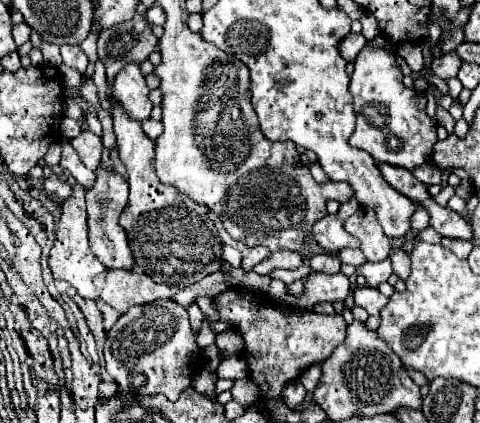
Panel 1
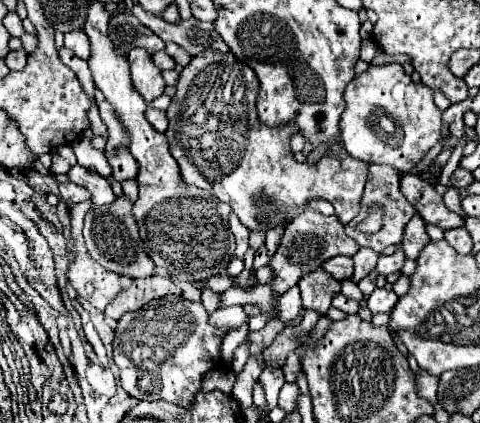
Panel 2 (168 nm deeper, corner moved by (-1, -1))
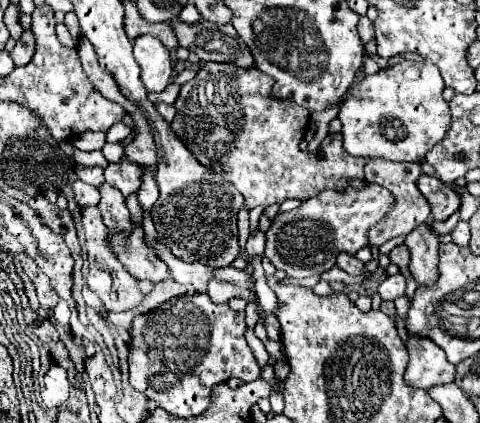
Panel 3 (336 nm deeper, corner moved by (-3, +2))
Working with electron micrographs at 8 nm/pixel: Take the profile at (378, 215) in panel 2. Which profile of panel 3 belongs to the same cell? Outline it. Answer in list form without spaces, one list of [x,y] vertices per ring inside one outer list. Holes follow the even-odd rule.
[[[368,184],[360,189],[340,191],[320,191],[316,197],[304,201],[298,209],[290,213],[280,213],[274,217],[272,227],[266,233],[266,257],[270,263],[284,271],[288,277],[314,277],[322,275],[330,267],[334,267],[338,253],[346,251],[354,255],[358,249],[368,245],[364,233],[368,227],[376,225],[384,219],[392,207],[394,197],[388,189],[377,184]]]

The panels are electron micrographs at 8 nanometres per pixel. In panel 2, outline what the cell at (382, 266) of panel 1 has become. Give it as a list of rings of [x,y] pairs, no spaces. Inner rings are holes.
[[[396,248],[394,254],[382,254],[380,260],[378,260],[378,266],[376,266],[376,268],[378,268],[380,274],[388,276],[388,274],[392,274],[392,272],[400,272],[404,260],[406,260],[406,256],[404,256],[402,248]]]

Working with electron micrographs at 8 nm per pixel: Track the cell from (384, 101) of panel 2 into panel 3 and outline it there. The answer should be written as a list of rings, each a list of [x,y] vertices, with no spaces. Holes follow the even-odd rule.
[[[402,61],[392,67],[380,69],[374,75],[366,75],[354,89],[344,95],[340,103],[338,119],[342,121],[342,135],[344,135],[344,149],[352,157],[380,157],[386,161],[422,161],[424,155],[446,135],[450,125],[450,109],[448,103],[442,99],[444,81],[440,71],[430,61],[414,63]]]

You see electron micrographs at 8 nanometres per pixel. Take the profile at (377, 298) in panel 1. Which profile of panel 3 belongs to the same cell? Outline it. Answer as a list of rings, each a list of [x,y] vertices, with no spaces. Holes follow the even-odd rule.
[[[402,273],[398,275],[392,275],[392,277],[386,277],[380,287],[378,287],[378,295],[382,297],[382,301],[394,301],[398,297],[404,295],[404,289],[406,289],[406,281],[402,277]]]

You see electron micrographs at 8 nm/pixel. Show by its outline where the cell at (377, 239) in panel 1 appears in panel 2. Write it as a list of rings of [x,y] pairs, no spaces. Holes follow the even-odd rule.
[[[370,164],[368,168],[368,182],[366,182],[366,190],[364,190],[364,198],[362,198],[362,210],[368,208],[368,202],[376,202],[380,204],[384,210],[386,210],[386,220],[384,220],[384,226],[380,232],[376,234],[362,234],[362,232],[356,232],[356,224],[360,222],[360,214],[358,218],[354,218],[350,224],[346,224],[346,234],[350,238],[354,238],[360,246],[366,246],[366,248],[372,248],[374,252],[382,254],[388,246],[398,246],[402,242],[402,234],[404,234],[404,226],[406,222],[416,214],[416,208],[402,196],[400,192],[400,184],[398,180],[402,178],[402,172],[398,172],[396,168],[390,168],[386,164]]]

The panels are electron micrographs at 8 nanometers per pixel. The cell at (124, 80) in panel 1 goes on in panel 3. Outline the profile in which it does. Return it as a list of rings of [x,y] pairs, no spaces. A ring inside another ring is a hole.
[[[152,35],[134,41],[134,59],[142,69],[142,83],[150,93],[160,93],[168,87],[172,77],[170,51]]]

